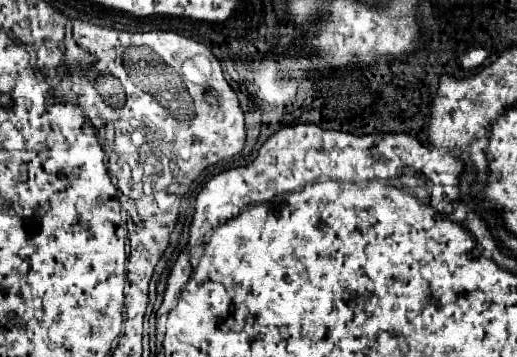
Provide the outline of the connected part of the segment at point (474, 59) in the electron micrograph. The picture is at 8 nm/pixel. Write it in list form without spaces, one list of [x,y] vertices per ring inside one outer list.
[[[473,46],[473,48],[469,48],[461,58],[459,58],[459,64],[463,66],[463,68],[477,68],[479,64],[483,64],[483,60],[489,56],[489,52],[487,50],[483,50],[481,46]]]

